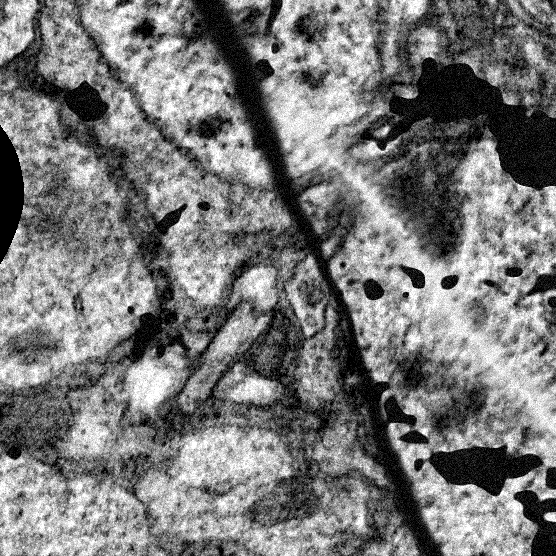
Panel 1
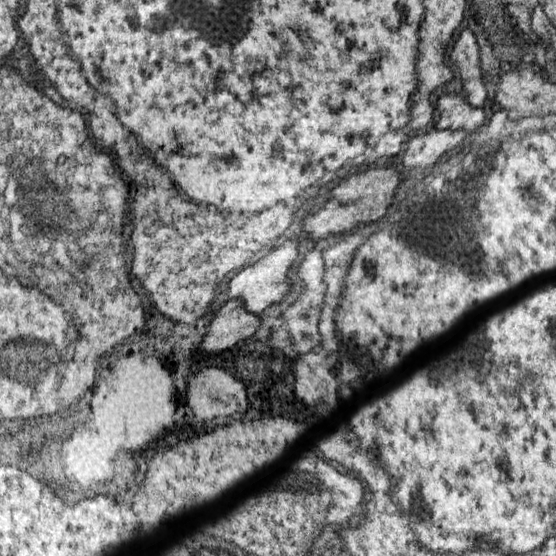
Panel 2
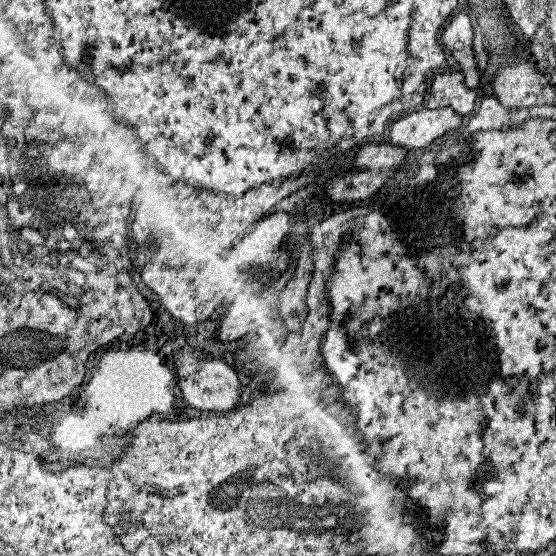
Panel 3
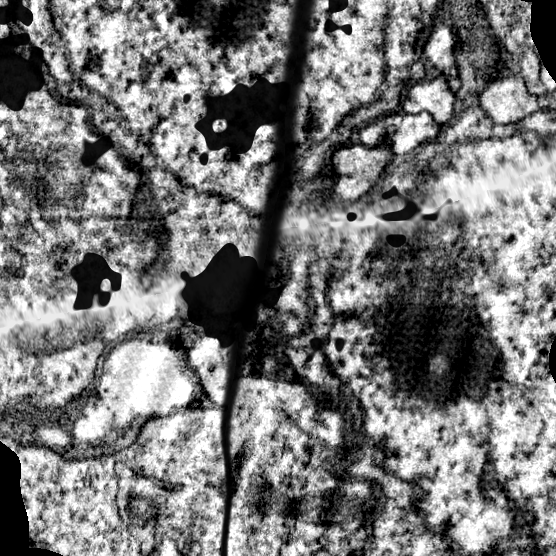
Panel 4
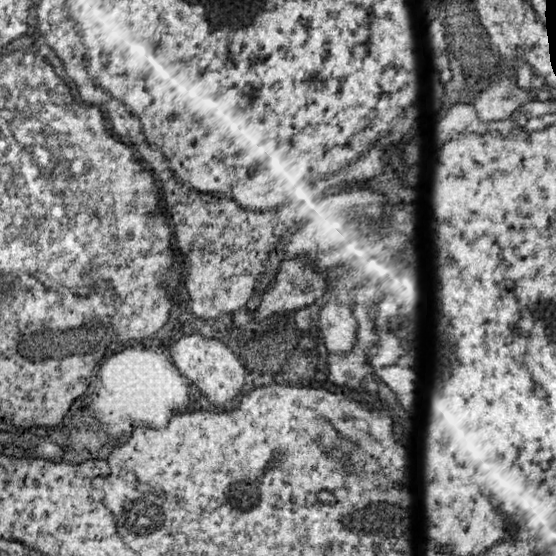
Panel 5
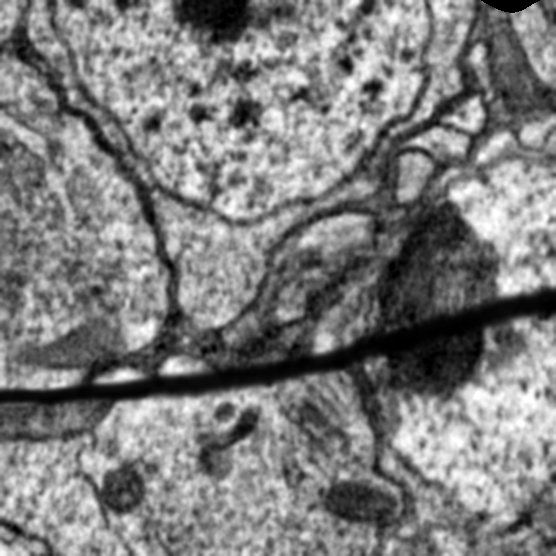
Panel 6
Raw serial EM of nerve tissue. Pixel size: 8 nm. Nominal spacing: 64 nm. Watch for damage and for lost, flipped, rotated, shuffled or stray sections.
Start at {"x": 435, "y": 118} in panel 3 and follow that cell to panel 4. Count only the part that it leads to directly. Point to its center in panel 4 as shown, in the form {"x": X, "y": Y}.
{"x": 403, "y": 132}

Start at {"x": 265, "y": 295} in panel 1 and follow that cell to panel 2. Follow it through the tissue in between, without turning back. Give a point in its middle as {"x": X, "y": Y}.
{"x": 261, "y": 286}

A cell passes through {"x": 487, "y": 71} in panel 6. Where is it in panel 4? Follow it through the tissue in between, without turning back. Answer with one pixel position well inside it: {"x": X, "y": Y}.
{"x": 438, "y": 48}

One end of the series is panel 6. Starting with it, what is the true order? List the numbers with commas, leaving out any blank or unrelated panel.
6, 5, 4, 3, 2, 1

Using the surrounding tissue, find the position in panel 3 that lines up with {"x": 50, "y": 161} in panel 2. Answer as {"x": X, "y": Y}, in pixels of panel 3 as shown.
{"x": 51, "y": 161}

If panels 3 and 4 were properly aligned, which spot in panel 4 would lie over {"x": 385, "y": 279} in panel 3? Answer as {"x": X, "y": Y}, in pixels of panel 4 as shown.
{"x": 382, "y": 280}

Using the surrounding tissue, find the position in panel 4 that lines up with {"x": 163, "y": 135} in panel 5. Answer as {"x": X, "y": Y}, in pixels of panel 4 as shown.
{"x": 152, "y": 134}

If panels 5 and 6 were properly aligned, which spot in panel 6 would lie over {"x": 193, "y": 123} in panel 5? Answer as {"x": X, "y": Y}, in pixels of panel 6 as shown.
{"x": 174, "y": 130}

